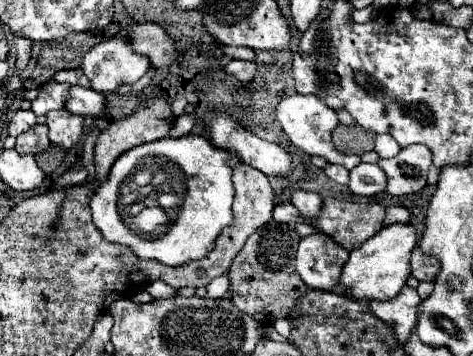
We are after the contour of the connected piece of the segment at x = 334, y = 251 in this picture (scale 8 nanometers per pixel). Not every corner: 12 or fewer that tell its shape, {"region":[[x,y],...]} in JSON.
{"region":[[315,231],[299,241],[297,273],[311,289],[339,283],[349,251]]}

